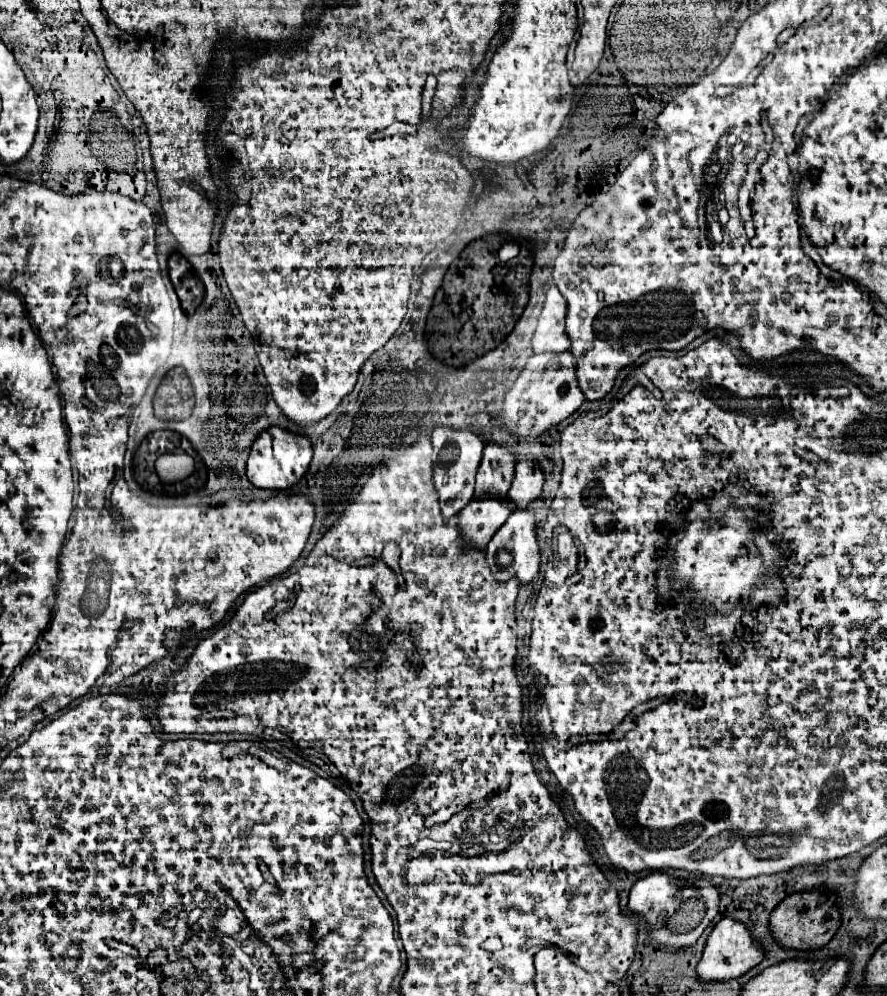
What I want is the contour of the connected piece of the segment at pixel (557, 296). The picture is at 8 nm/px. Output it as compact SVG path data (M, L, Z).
M556 286L546 294L546 302L538 320L538 328L532 338L534 352L566 352L570 350L570 338L566 334L566 300Z

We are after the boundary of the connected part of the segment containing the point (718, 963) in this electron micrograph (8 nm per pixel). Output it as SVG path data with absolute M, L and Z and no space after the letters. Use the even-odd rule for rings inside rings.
M722 918L714 926L714 930L712 930L708 942L706 942L704 958L700 960L698 974L704 980L708 980L708 978L712 978L712 980L732 980L732 978L738 978L738 976L746 974L750 968L758 966L762 960L764 960L764 948L756 942L752 932L740 920Z

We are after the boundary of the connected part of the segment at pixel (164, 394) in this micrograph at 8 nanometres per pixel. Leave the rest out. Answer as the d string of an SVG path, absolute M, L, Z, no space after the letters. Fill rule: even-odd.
M182 368L170 370L154 396L154 414L160 420L184 420L194 408L190 378Z

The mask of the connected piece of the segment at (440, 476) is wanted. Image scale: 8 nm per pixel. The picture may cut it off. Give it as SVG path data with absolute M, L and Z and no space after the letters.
M436 426L432 430L432 460L434 460L434 484L440 494L440 508L444 520L456 516L474 496L474 478L476 470L482 460L482 450L484 450L484 440L482 436L474 434L472 430L464 428L450 428L450 426Z

